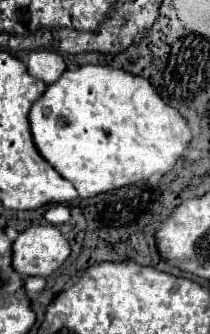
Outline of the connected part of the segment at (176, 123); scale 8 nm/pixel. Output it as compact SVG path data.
M81 66L77 70L65 70L63 76L55 84L49 84L45 94L33 104L33 108L29 112L29 122L31 122L31 134L33 134L33 140L35 140L35 146L41 152L41 156L63 178L73 182L73 186L77 188L81 198L91 198L91 196L97 196L101 192L109 192L109 190L117 190L121 186L143 182L143 180L149 180L153 174L167 174L167 172L171 172L173 166L183 158L183 152L189 148L189 142L191 142L191 130L189 130L185 118L181 118L181 114L177 110L173 110L173 106L169 106L169 104L165 104L161 100L161 96L153 90L153 86L149 84L147 78L133 76L129 72L123 72L123 70L117 70L117 68L111 68L111 66Z

